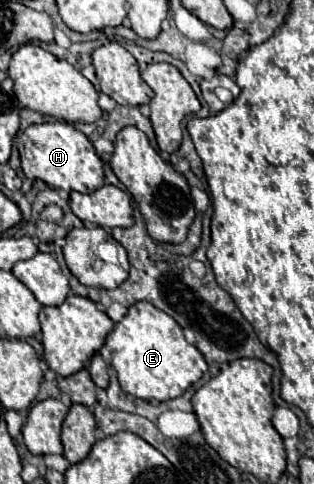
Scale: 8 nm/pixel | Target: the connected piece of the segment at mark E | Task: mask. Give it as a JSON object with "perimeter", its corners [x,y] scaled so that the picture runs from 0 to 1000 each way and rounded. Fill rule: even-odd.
{"perimeter":[[[436,624],[398,657],[366,669],[334,702],[354,723],[354,756],[373,764],[385,802],[455,826],[545,826],[576,818],[659,764],[659,748],[621,711],[589,702],[576,674],[475,624]]]}

